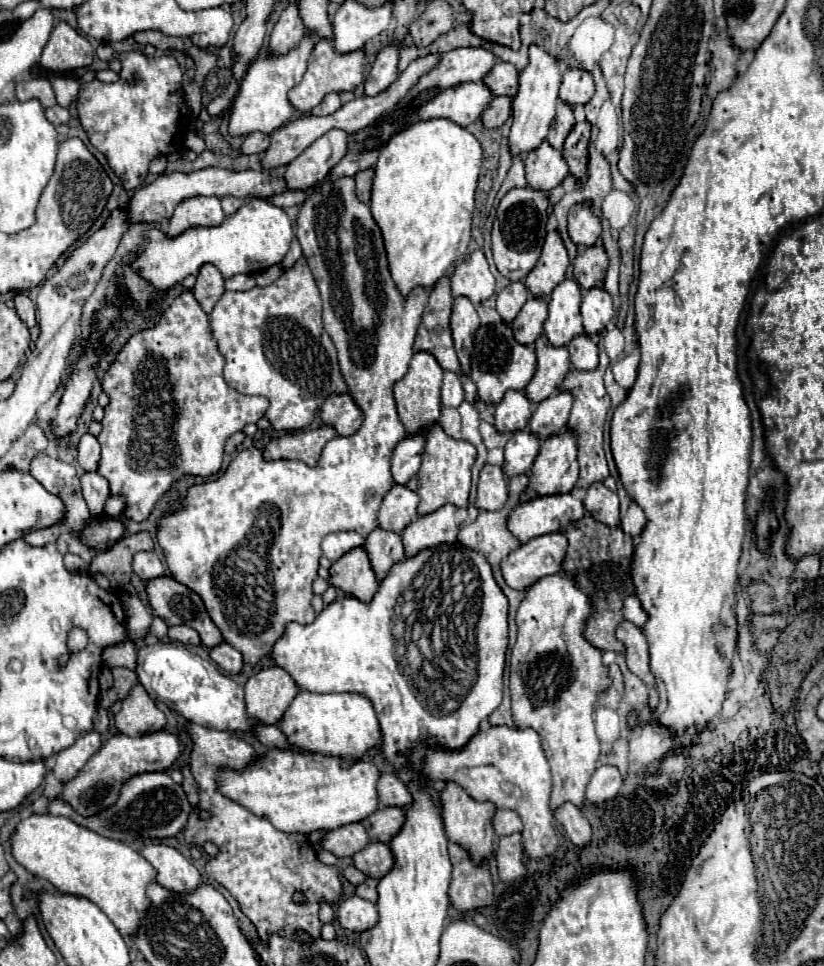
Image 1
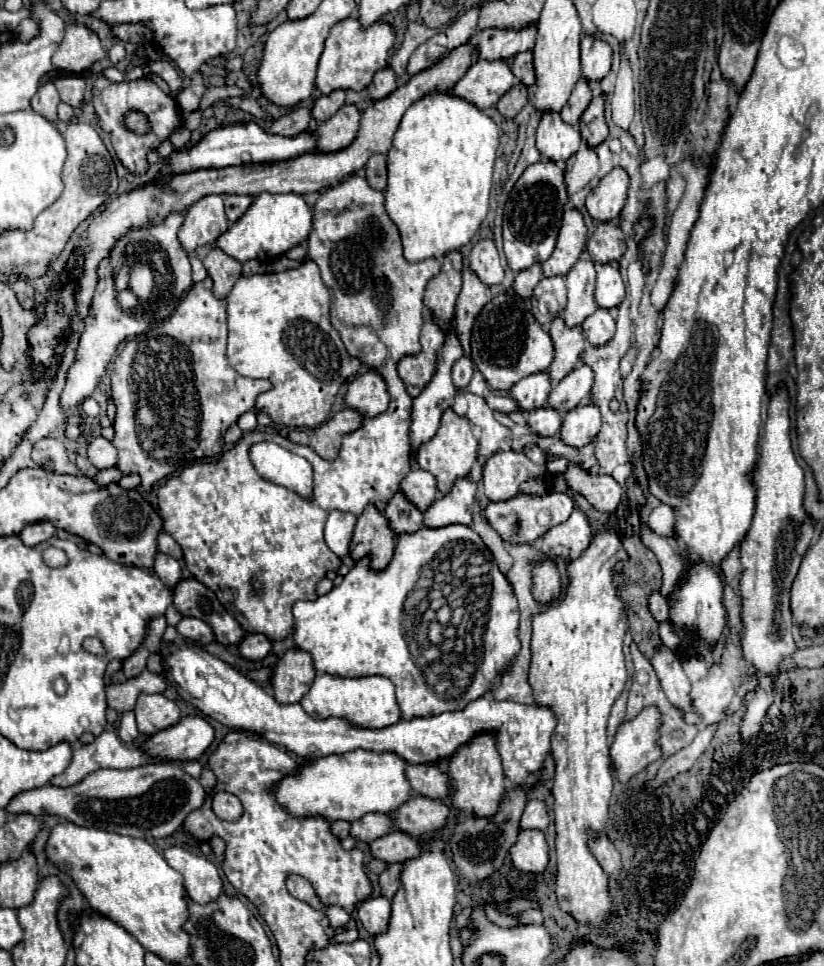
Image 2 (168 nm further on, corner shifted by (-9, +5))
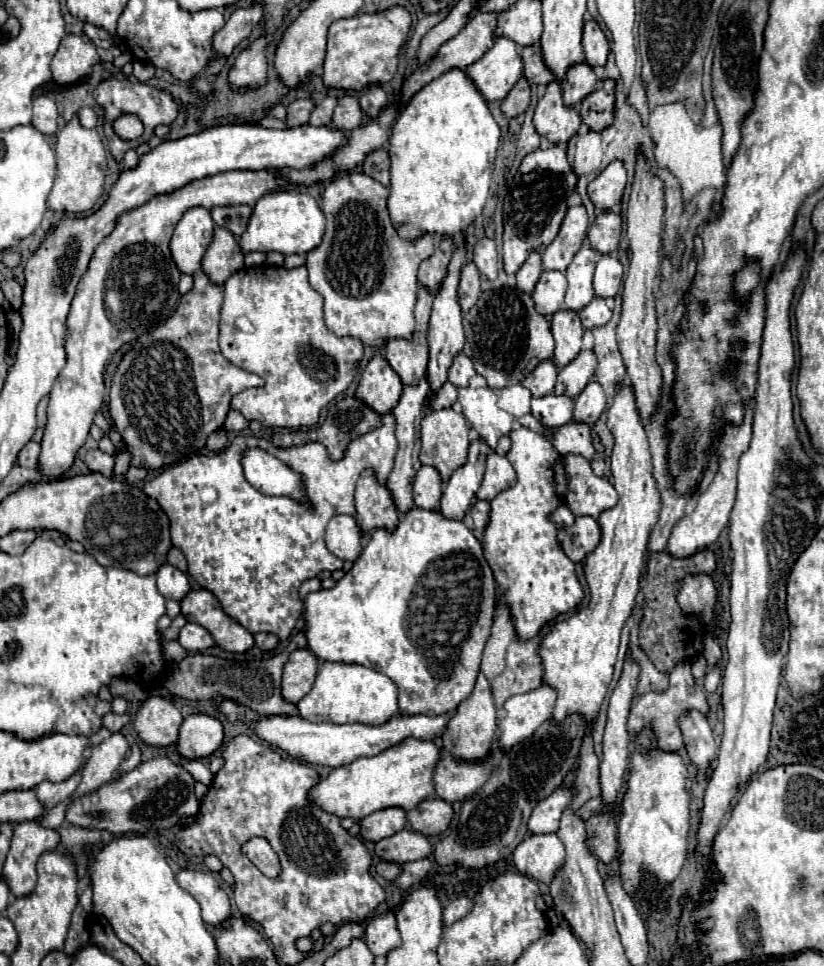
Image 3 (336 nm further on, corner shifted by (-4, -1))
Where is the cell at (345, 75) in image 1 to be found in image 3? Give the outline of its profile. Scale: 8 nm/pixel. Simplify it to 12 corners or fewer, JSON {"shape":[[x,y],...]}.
{"shape":[[403,6],[333,22],[325,86],[389,82],[407,40]]}

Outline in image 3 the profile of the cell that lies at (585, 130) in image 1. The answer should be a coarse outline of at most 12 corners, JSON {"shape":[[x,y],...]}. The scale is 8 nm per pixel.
{"shape":[[615,80],[581,100],[581,118],[603,130],[615,116]]}

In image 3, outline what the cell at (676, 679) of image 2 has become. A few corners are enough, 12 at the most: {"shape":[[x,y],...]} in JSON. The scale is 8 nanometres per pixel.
{"shape":[[683,716],[691,762],[709,770],[717,752],[707,718]]}

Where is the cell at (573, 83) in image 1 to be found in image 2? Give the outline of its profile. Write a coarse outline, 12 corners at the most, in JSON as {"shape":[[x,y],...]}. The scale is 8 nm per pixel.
{"shape":[[592,36],[580,42],[582,78],[600,82],[612,48]]}

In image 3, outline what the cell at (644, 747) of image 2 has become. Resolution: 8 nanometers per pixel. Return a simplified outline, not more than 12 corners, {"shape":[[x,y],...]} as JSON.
{"shape":[[689,664],[671,672],[667,690],[635,702],[631,738],[649,722],[655,746],[679,750],[679,718],[711,706]]}

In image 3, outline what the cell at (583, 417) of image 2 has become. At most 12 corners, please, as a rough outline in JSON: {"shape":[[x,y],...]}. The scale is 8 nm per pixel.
{"shape":[[589,382],[575,398],[573,420],[595,424],[607,396],[599,382]]}

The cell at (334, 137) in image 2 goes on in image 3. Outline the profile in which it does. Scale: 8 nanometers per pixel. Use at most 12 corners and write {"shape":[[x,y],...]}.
{"shape":[[341,96],[333,112],[335,128],[361,126],[363,112],[355,96]]}

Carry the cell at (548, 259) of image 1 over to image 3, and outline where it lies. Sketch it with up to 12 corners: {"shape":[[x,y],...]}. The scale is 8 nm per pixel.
{"shape":[[571,206],[557,238],[541,254],[543,268],[563,272],[583,246],[589,216]]}

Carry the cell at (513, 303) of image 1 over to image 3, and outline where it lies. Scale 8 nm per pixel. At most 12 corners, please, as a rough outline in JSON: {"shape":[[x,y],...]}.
{"shape":[[531,252],[517,272],[517,288],[533,292],[543,272],[539,252]]}

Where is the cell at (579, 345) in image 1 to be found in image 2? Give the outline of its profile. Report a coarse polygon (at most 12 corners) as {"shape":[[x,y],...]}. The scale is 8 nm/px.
{"shape":[[604,308],[582,322],[584,338],[596,348],[612,338],[616,322]]}

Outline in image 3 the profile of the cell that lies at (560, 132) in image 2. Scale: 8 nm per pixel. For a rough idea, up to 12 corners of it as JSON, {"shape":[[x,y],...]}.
{"shape":[[547,84],[535,128],[551,144],[577,134],[581,114],[567,106],[561,84]]}

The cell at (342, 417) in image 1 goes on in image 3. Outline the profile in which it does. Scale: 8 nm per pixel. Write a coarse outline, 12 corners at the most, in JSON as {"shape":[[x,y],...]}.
{"shape":[[381,354],[361,376],[357,398],[387,414],[403,382]]}

